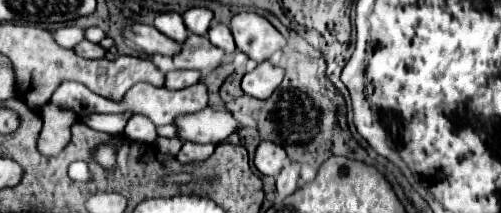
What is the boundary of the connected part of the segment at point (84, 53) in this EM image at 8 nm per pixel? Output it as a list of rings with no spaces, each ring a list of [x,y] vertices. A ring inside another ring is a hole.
[[[87,40],[79,42],[75,48],[75,54],[81,56],[81,58],[103,58],[105,56],[105,50],[99,46],[99,44],[91,44]]]

